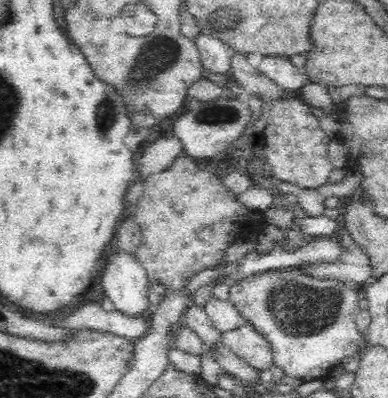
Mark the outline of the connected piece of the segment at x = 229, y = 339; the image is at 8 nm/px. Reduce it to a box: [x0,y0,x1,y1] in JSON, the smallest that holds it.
[221,323,275,369]

